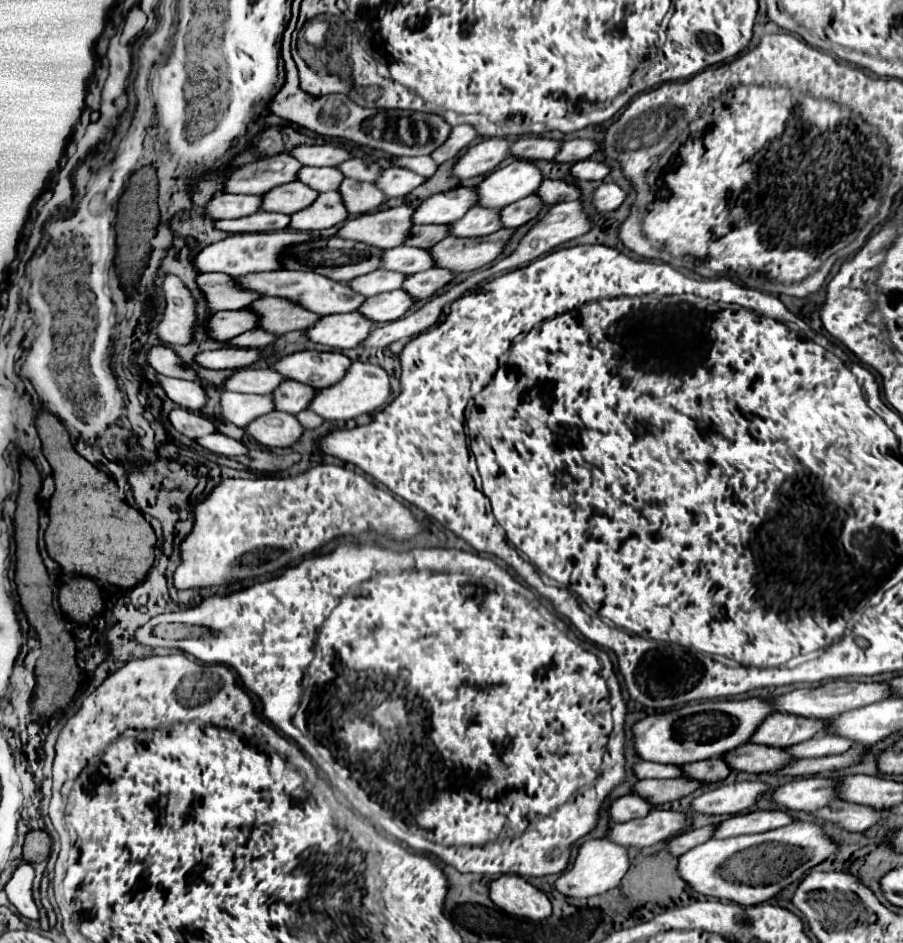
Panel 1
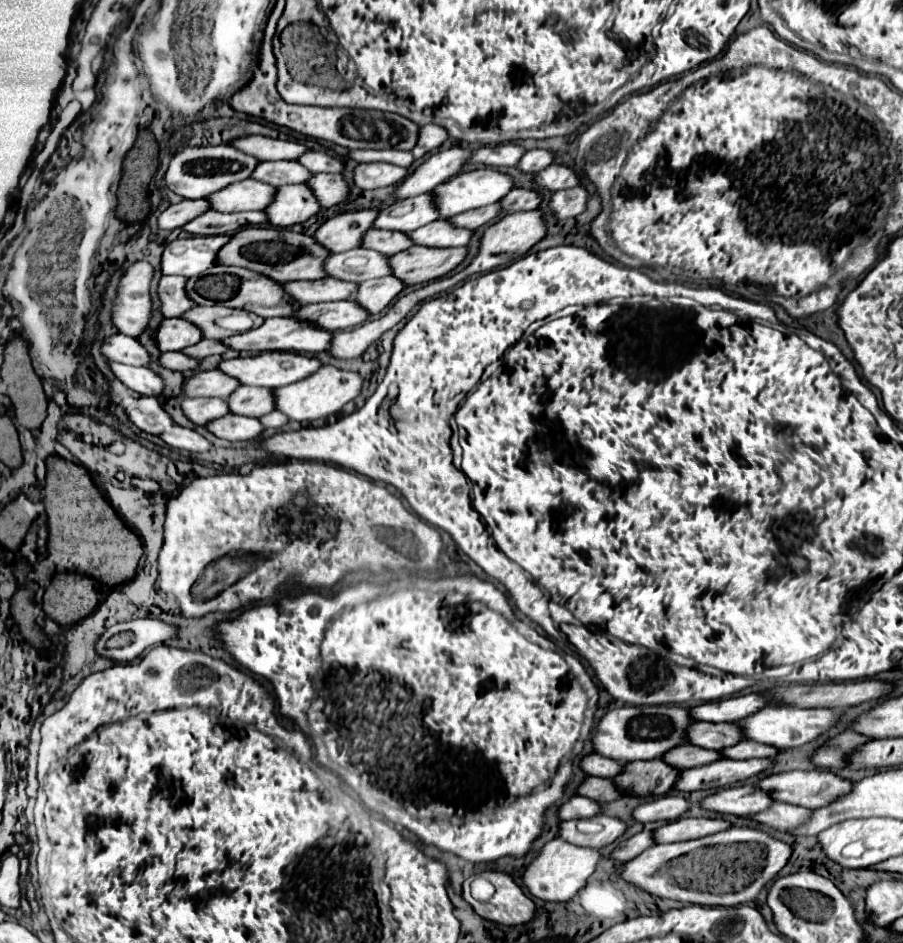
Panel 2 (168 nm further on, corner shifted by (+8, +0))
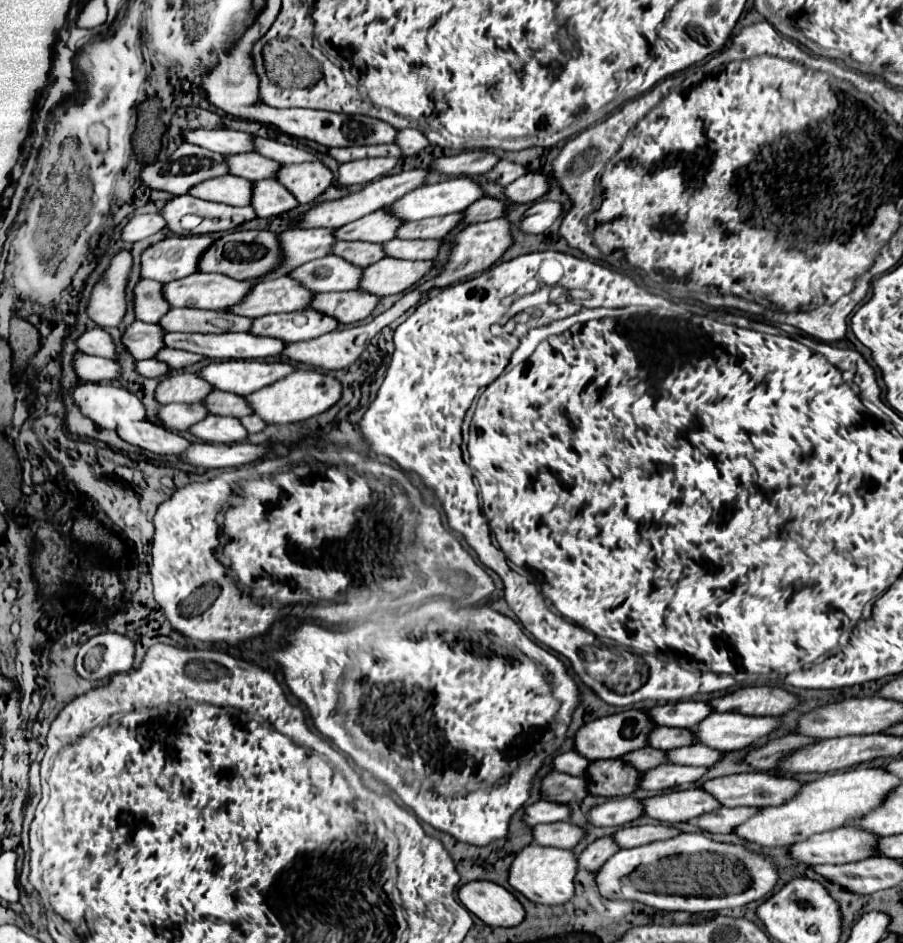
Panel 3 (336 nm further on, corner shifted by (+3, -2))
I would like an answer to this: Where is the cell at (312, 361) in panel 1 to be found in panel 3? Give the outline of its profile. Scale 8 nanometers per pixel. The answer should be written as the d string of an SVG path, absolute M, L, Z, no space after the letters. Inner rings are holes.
M223 360L209 362L197 374L213 388L247 396L275 380L291 374L295 368L289 362L259 362L259 360Z

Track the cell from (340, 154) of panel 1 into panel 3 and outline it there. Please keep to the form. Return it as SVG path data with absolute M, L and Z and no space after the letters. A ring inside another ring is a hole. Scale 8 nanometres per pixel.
M197 128L197 130L181 130L183 142L207 148L211 152L227 154L227 152L251 152L251 134L245 132L235 132L227 128L217 128L217 130L207 130L207 128Z

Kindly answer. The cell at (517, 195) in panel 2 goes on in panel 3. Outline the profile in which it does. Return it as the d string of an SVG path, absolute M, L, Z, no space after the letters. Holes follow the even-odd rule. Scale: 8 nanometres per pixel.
M481 198L473 202L469 208L461 212L461 224L475 224L475 222L487 222L493 218L501 218L505 214L505 204L495 198Z

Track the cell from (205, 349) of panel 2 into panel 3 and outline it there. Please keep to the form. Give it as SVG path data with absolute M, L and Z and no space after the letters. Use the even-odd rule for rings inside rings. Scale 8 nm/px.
M163 348L161 352L155 354L155 360L165 362L171 370L183 370L187 366L193 366L195 362L201 362L203 356L195 356L191 352L183 352L183 350L171 350L171 348Z

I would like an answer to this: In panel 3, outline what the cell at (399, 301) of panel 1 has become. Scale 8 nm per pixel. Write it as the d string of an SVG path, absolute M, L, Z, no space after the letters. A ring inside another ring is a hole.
M311 308L287 312L287 314L267 314L255 318L249 334L253 336L269 336L283 342L301 342L323 336L337 328L337 322L331 316L323 316Z

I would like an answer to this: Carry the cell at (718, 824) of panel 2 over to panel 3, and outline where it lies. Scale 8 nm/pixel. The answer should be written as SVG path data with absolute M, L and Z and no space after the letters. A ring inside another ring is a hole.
M627 826L627 828L617 828L611 834L611 838L619 848L635 848L635 846L643 846L655 840L677 836L677 834L681 832L667 826Z

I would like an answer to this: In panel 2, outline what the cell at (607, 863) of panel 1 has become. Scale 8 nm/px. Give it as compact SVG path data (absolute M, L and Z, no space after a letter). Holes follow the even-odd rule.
M562 838L548 842L542 852L534 858L534 862L524 872L524 884L532 892L532 896L552 902L568 902L572 900L588 882L588 878L596 872L596 866L602 858L602 852L596 848L574 846Z

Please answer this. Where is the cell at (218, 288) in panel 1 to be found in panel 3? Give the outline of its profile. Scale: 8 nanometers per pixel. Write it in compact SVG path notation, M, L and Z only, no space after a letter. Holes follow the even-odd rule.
M139 280L133 288L133 312L135 320L147 322L147 324L157 324L159 316L167 312L171 306L159 296L161 284L155 280Z

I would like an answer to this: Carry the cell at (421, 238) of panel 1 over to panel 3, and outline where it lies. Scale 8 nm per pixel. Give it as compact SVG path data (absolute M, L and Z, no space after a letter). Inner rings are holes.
M335 242L331 246L331 254L351 264L359 264L359 268L367 268L367 264L373 264L375 260L383 258L381 246L367 242Z

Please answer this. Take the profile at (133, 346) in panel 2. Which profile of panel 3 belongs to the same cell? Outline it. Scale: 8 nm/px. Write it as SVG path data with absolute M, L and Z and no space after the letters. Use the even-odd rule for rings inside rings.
M91 328L85 330L77 340L75 346L79 352L83 354L91 354L91 356L103 356L103 358L115 358L115 344L111 340L111 336L103 330L103 328Z

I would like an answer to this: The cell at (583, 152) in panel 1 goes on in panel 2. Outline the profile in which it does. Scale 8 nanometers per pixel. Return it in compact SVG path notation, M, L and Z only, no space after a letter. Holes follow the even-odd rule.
M530 150L522 156L522 162L518 162L518 168L524 172L540 172L548 168L554 162L554 152L552 150Z

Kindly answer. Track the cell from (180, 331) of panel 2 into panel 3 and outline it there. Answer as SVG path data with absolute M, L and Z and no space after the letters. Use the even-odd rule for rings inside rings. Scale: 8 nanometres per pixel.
M133 322L125 328L121 342L135 362L153 358L155 352L163 348L163 328L159 328L159 324Z

